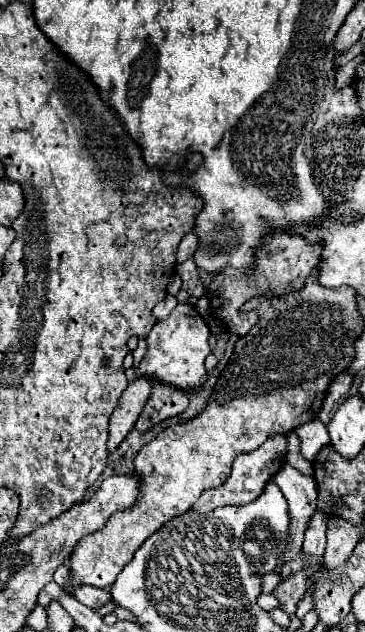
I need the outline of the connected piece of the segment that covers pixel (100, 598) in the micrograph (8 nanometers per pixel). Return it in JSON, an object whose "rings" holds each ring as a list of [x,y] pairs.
{"rings":[[[82,585],[80,589],[76,589],[74,599],[78,599],[80,603],[84,603],[86,607],[96,611],[102,605],[110,603],[112,595],[110,595],[110,589],[96,589],[96,587],[90,587],[90,585]]]}

